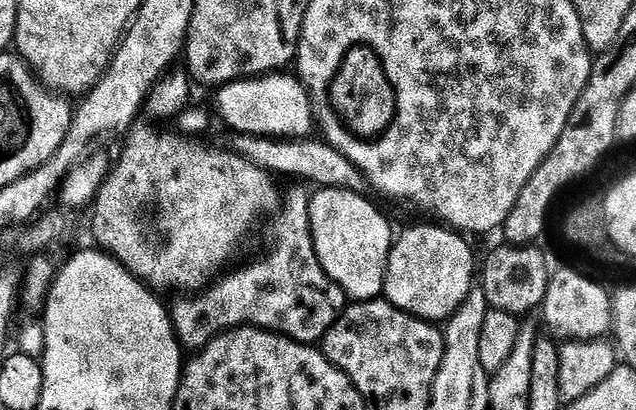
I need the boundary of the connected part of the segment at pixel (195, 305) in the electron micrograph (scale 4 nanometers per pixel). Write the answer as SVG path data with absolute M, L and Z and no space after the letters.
M292 185L289 191L287 188L278 210L271 216L268 243L272 248L268 251L269 267L265 275L252 275L251 269L244 267L230 272L225 279L217 278L207 289L180 297L176 304L171 304L172 327L185 352L198 352L215 335L245 325L316 345L338 321L346 306L346 296L318 261L310 225L310 195L303 189L300 185Z

